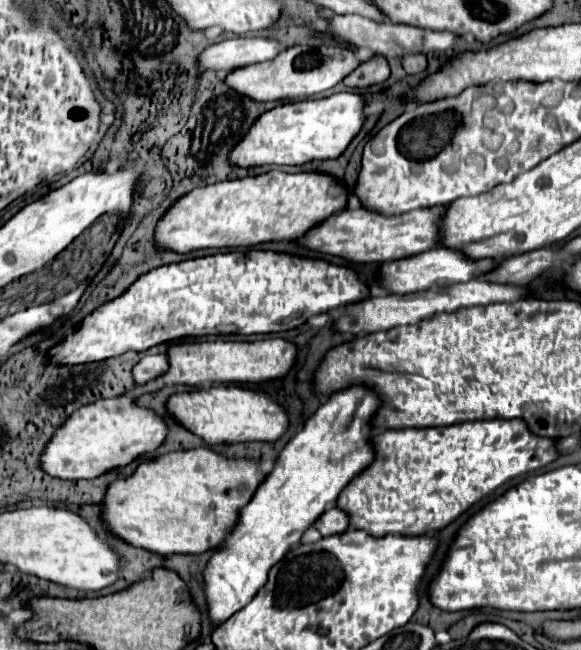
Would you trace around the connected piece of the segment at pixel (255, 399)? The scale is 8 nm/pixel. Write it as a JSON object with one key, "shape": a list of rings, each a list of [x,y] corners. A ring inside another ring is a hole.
{"shape":[[[214,384],[208,390],[178,392],[166,402],[170,416],[188,432],[200,436],[206,444],[236,444],[236,442],[274,442],[288,428],[288,414],[262,392]]]}

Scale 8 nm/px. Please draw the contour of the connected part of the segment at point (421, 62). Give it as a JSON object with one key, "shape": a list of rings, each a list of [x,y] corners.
{"shape":[[[406,54],[402,56],[402,68],[406,74],[420,74],[426,70],[426,56],[424,54]]]}

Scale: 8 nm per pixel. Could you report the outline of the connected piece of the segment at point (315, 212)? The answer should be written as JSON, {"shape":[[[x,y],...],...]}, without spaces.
{"shape":[[[270,170],[260,176],[216,182],[178,198],[154,228],[158,248],[186,254],[198,248],[238,248],[260,242],[296,240],[336,210],[346,208],[346,188],[328,174],[286,174]]]}

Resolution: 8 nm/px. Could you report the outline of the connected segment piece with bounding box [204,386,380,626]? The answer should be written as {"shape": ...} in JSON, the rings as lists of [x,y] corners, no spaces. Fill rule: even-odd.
{"shape":[[[350,386],[336,392],[306,420],[304,430],[284,446],[272,472],[240,510],[238,524],[232,526],[232,532],[228,532],[204,568],[204,598],[214,626],[226,622],[252,600],[262,584],[266,584],[268,570],[300,542],[302,534],[322,512],[336,504],[342,486],[372,462],[374,452],[368,434],[370,418],[378,404],[378,396],[364,386]]]}

